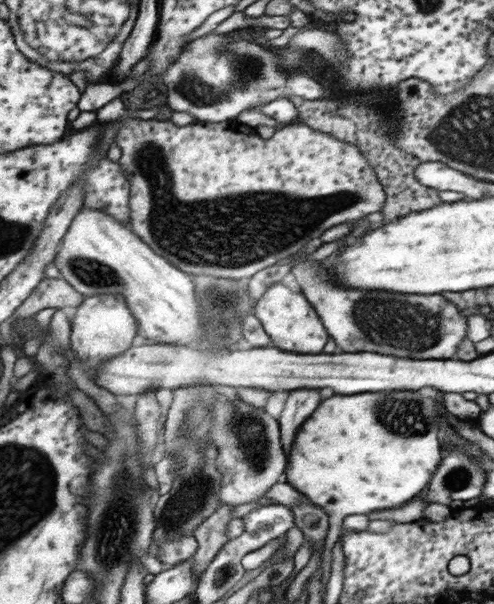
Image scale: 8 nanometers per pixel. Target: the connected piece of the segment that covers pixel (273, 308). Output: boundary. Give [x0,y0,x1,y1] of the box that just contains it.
[253,283,328,354]

